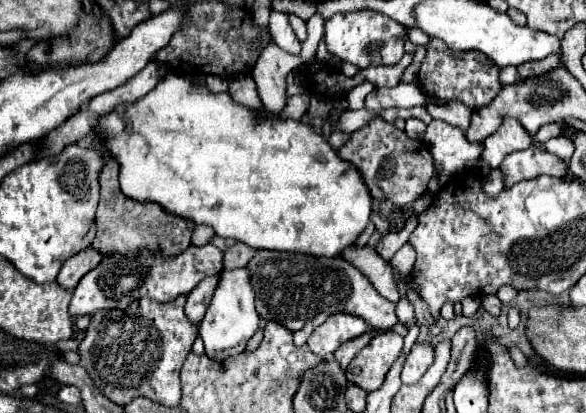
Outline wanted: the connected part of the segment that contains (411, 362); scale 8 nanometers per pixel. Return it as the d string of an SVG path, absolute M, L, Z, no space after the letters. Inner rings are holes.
M416 342L414 348L406 354L402 366L402 384L416 384L430 368L430 362L434 362L434 346Z

